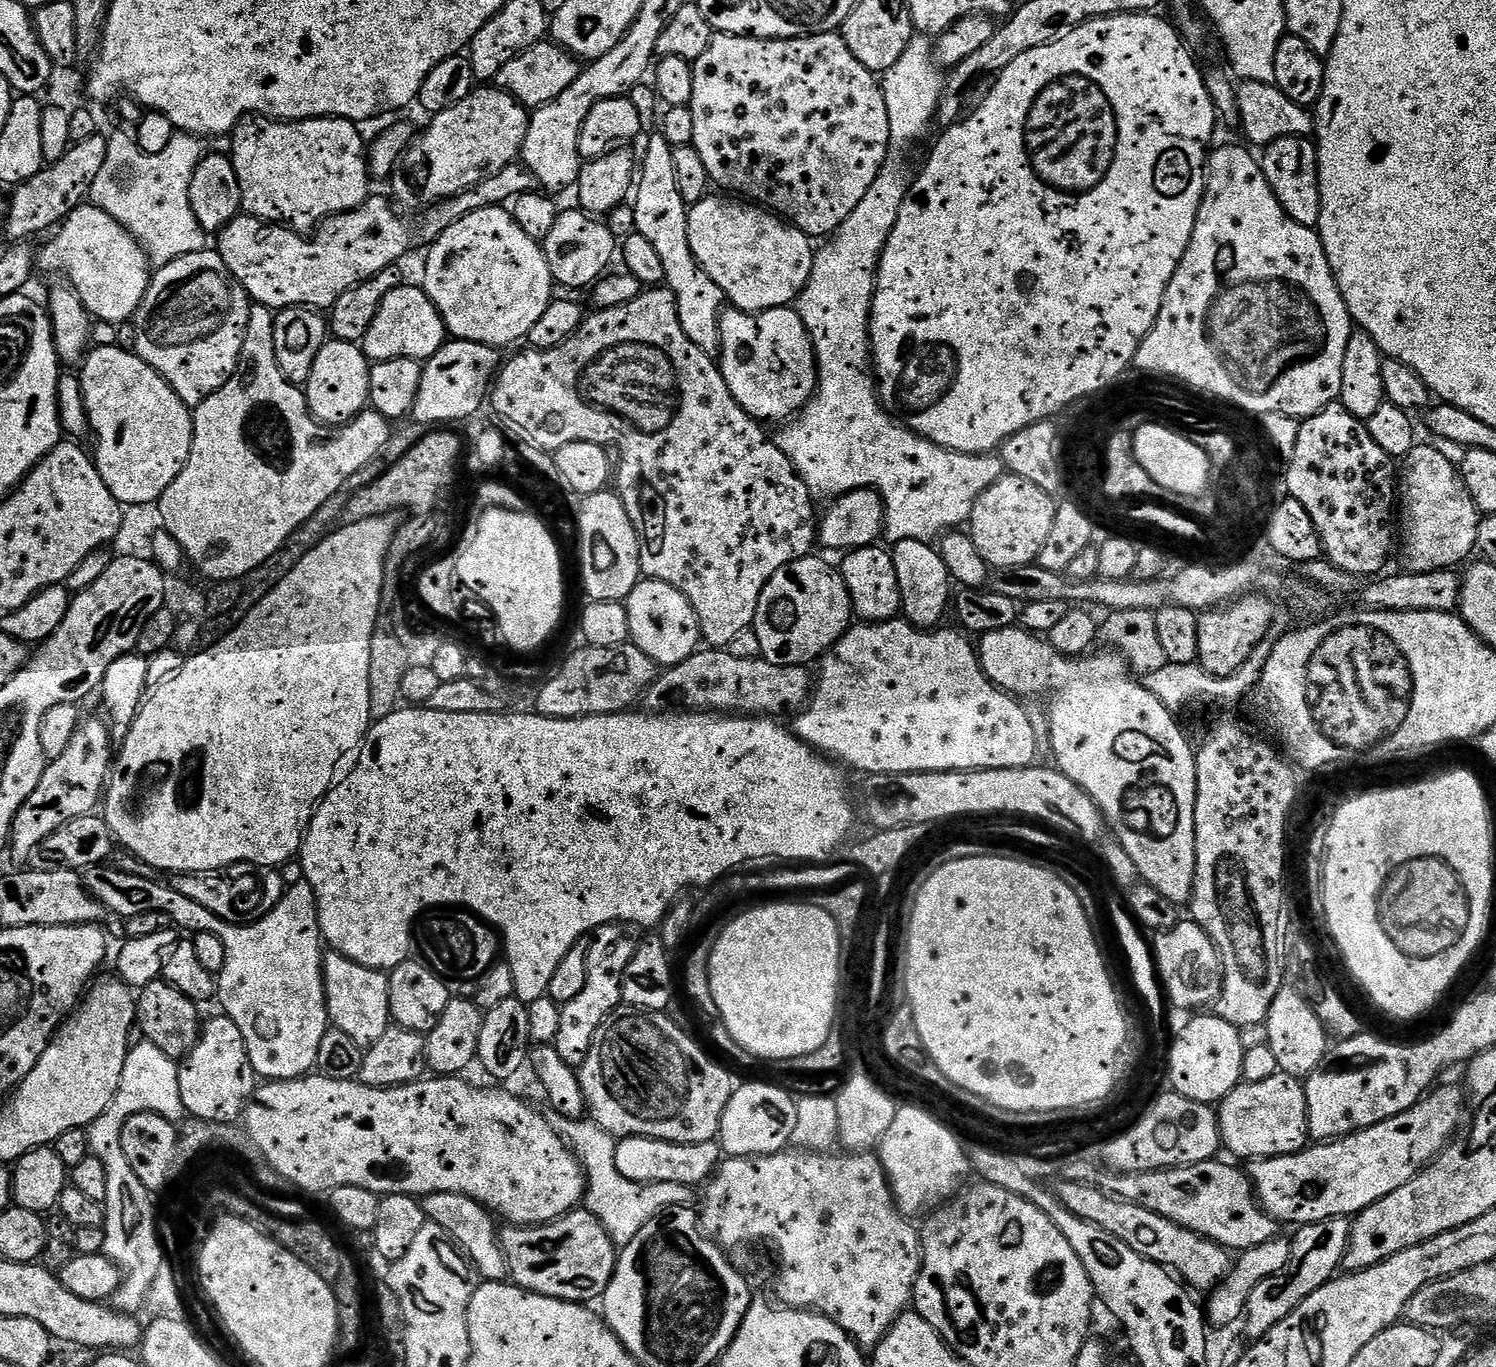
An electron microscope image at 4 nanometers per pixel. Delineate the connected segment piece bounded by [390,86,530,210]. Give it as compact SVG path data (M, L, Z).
M495 86L477 87L462 102L450 106L446 110L435 113L424 133L417 135L408 145L408 151L400 157L400 163L392 171L391 195L397 205L405 204L408 208L427 210L441 200L449 200L468 191L478 182L498 174L508 164L513 163L521 155L524 139L528 133L529 109L519 104L513 96L506 94L501 88Z

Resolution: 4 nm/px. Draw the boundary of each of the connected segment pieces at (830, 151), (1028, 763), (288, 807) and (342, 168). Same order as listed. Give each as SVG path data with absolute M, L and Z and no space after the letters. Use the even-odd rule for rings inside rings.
M818 32L811 36L797 36L794 40L759 40L757 36L716 34L713 35L710 46L706 46L706 54L702 54L702 58L698 58L692 64L692 73L694 74L694 94L692 95L690 107L694 114L694 138L692 139L691 147L698 150L698 155L702 158L702 162L708 171L709 181L715 187L717 184L718 187L725 188L725 190L720 189L725 193L735 194L740 198L747 198L749 201L771 210L775 215L787 221L787 223L794 224L797 228L802 229L809 238L817 238L816 236L824 236L823 238L831 237L836 229L842 226L842 222L846 222L846 218L850 218L850 214L854 214L854 206L858 206L858 202L862 202L862 198L866 198L866 190L870 190L870 186L874 186L874 178L878 178L878 174L888 157L890 114L886 114L886 98L884 97L884 89L881 81L878 79L877 73L871 72L866 66L862 66L862 62L858 62L858 58L854 58L854 54L850 54L850 46L846 46L843 35L836 32Z
M904 618L860 622L849 627L843 638L819 661L820 672L818 668L818 679L815 681L810 703L805 711L795 717L796 735L801 740L805 740L817 753L839 762L845 769L853 768L856 772L864 772L863 774L873 776L901 776L911 772L977 772L991 768L1002 770L1003 768L1033 767L1037 763L1038 753L1034 726L1030 726L1027 707L1015 695L1005 692L1002 688L997 688L992 683L992 679L984 672L984 667L980 665L977 645L973 641L971 644L968 641L971 639L963 631L957 630L955 627L953 627L954 629L944 627L940 626L935 630L916 628Z
M387 515L380 517L366 518L364 521L354 522L353 524L344 524L325 536L324 541L318 546L314 546L314 550L310 550L305 557L298 562L294 570L282 579L282 582L266 595L266 598L259 602L256 606L249 610L247 614L237 624L232 632L226 634L221 639L220 644L212 649L206 650L205 653L192 654L187 657L185 665L182 666L180 672L165 680L163 684L158 685L154 691L145 699L140 706L140 713L136 715L136 719L131 721L128 732L128 738L124 742L124 746L119 747L118 755L114 760L114 767L110 773L110 783L106 788L106 799L102 804L102 815L106 823L110 826L115 841L125 848L128 852L133 852L138 859L144 864L149 864L152 868L157 868L163 874L179 874L181 872L206 872L209 874L219 873L221 870L228 870L231 864L257 864L263 870L276 870L288 863L299 853L300 848L304 845L304 833L308 830L308 823L312 821L312 816L316 813L316 807L320 805L321 800L327 796L329 790L337 783L338 775L336 771L340 768L340 763L347 758L348 755L359 753L367 735L368 729L372 727L374 721L371 716L371 654L374 651L373 636L377 630L377 621L381 617L380 603L384 592L384 563L387 562L388 548L392 542L392 536L396 534L398 529L397 522L392 521Z
M249 114L244 119L239 120L236 127L230 133L230 141L232 140L232 150L230 149L230 157L234 172L238 178L238 184L241 187L241 202L243 211L249 216L257 216L262 221L271 222L281 226L287 226L293 230L309 230L315 229L324 223L330 216L337 216L343 212L349 212L355 208L361 208L364 201L370 195L368 189L368 180L370 181L370 173L368 170L368 154L366 151L366 140L360 137L360 132L355 123L350 120L340 120L337 116L323 116L322 118L314 118L313 120L273 120L271 116L257 116Z

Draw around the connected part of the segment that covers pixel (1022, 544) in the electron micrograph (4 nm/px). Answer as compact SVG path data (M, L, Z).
M1006 474L976 503L970 521L970 535L978 554L993 569L1017 568L1039 561L1042 546L1054 526L1057 501L1034 482Z

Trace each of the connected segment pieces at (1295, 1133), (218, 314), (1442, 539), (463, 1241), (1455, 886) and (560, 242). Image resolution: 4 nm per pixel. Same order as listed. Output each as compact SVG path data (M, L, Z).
M1278 1071L1262 1082L1241 1082L1221 1100L1216 1113L1223 1151L1240 1162L1289 1156L1309 1147L1308 1111L1301 1077Z
M205 250L186 254L165 268L155 269L152 281L134 317L136 345L134 351L178 394L182 403L194 410L210 394L217 392L242 363L242 346L246 338L250 297L226 266L219 251Z
M1417 443L1410 454L1403 457L1400 476L1406 479L1406 496L1402 498L1400 519L1404 522L1404 565L1410 572L1437 572L1443 568L1455 569L1476 548L1480 513L1460 479L1459 469L1438 452L1434 444Z
M445 1192L430 1194L423 1197L422 1203L425 1217L445 1237L451 1238L459 1245L463 1255L470 1261L471 1267L478 1273L481 1281L504 1282L509 1279L508 1263L500 1245L498 1224L495 1224L497 1221L493 1213L478 1202L474 1202L474 1198L466 1198L462 1194L446 1194Z
M1408 856L1396 868L1388 868L1388 876L1376 888L1376 924L1380 924L1380 932L1388 936L1388 944L1404 960L1420 960L1420 964L1424 960L1440 960L1452 948L1460 948L1464 936L1468 936L1468 928L1472 928L1472 892L1468 892L1468 880L1464 880L1456 864L1448 862L1448 856Z
M583 210L575 211L561 211L558 222L554 222L554 230L550 230L548 237L542 241L542 247L553 281L584 290L588 288L587 284L595 285L609 271L608 263L618 252L618 240L603 219Z

